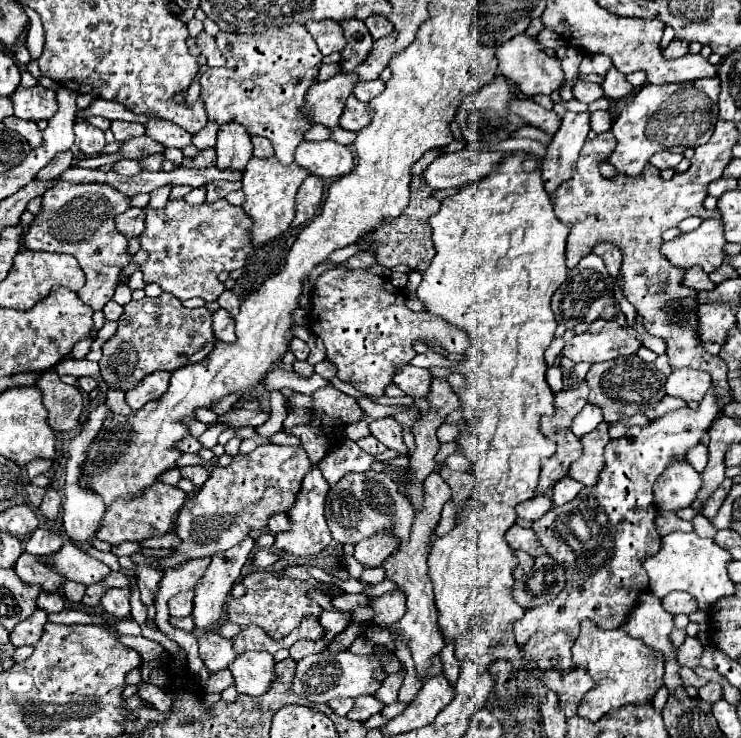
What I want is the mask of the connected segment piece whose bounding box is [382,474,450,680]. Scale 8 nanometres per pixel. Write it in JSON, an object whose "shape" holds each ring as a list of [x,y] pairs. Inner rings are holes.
{"shape":[[[430,474],[424,480],[424,502],[422,502],[422,510],[416,512],[414,516],[414,524],[412,524],[412,532],[410,532],[410,540],[402,542],[394,554],[390,554],[390,558],[386,558],[382,562],[382,568],[386,572],[386,580],[396,582],[398,586],[402,586],[402,590],[406,592],[408,600],[406,600],[406,614],[394,622],[388,632],[394,638],[400,638],[408,644],[412,658],[416,662],[416,670],[418,670],[418,678],[422,680],[426,668],[430,666],[432,656],[436,656],[442,648],[444,648],[444,638],[436,626],[436,610],[434,610],[434,594],[432,594],[432,582],[428,580],[426,574],[426,558],[430,552],[430,542],[436,536],[436,528],[440,522],[440,512],[442,506],[450,500],[450,486],[440,478],[440,474]]]}

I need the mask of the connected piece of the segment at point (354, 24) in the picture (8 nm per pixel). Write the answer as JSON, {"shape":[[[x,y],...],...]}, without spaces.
{"shape":[[[346,18],[340,22],[340,28],[344,30],[346,36],[346,46],[340,52],[340,72],[352,72],[372,50],[372,38],[370,32],[366,30],[364,22],[358,18]]]}

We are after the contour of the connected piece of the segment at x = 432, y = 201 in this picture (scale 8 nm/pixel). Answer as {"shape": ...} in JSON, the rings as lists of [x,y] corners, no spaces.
{"shape":[[[414,176],[412,178],[412,184],[410,184],[410,204],[408,208],[398,216],[398,218],[386,218],[382,222],[382,226],[378,226],[374,232],[368,232],[364,234],[362,238],[358,238],[356,244],[368,244],[368,242],[374,242],[370,246],[366,246],[364,250],[366,252],[372,252],[376,254],[376,262],[386,266],[386,268],[394,268],[398,264],[406,264],[408,268],[412,270],[418,270],[418,272],[424,272],[426,266],[432,262],[434,258],[434,244],[432,244],[432,238],[430,238],[430,226],[428,226],[428,220],[432,214],[438,212],[440,204],[444,198],[456,194],[458,190],[434,190],[430,188],[422,176]]]}

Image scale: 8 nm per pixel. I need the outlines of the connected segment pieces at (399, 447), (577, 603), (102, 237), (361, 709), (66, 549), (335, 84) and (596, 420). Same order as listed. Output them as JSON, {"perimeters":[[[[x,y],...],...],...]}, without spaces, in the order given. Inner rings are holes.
{"perimeters":[[[[380,418],[380,420],[374,420],[370,424],[370,432],[372,436],[382,442],[386,448],[398,452],[400,456],[406,456],[408,454],[408,448],[402,440],[402,426],[394,420],[394,418]]],[[[708,390],[698,410],[680,408],[662,414],[648,426],[630,426],[624,436],[606,444],[604,468],[596,486],[584,488],[566,506],[550,508],[532,524],[546,554],[562,560],[566,586],[550,604],[534,608],[534,618],[532,608],[528,608],[524,618],[512,624],[518,646],[524,646],[536,632],[552,636],[562,630],[570,640],[576,640],[582,620],[592,620],[602,630],[614,630],[626,622],[638,594],[648,590],[642,560],[660,550],[660,534],[654,526],[656,508],[652,486],[672,456],[684,458],[686,450],[700,442],[716,416],[718,402],[714,402],[714,390]]],[[[58,182],[42,196],[42,210],[34,216],[28,232],[22,236],[22,244],[26,250],[64,252],[74,256],[86,278],[78,296],[98,312],[112,300],[118,286],[118,274],[132,260],[132,256],[126,254],[128,240],[114,224],[114,218],[128,208],[128,198],[108,184]]],[[[362,696],[362,698],[356,698],[354,708],[350,710],[350,714],[346,714],[346,718],[356,720],[356,722],[364,722],[372,714],[378,714],[378,710],[382,710],[382,708],[384,708],[384,704],[380,700],[376,700],[374,696]]],[[[66,542],[56,554],[52,556],[40,556],[40,562],[54,566],[60,576],[66,580],[82,582],[82,584],[94,584],[110,574],[110,568],[104,566],[100,560],[84,554],[80,548],[76,548],[72,542]]],[[[336,74],[330,80],[316,82],[310,86],[302,110],[310,124],[322,124],[326,128],[338,126],[342,106],[356,86],[354,74]]],[[[586,404],[576,416],[574,416],[574,422],[572,422],[572,432],[580,438],[588,432],[592,432],[600,422],[602,422],[602,410],[594,404]]]]}

